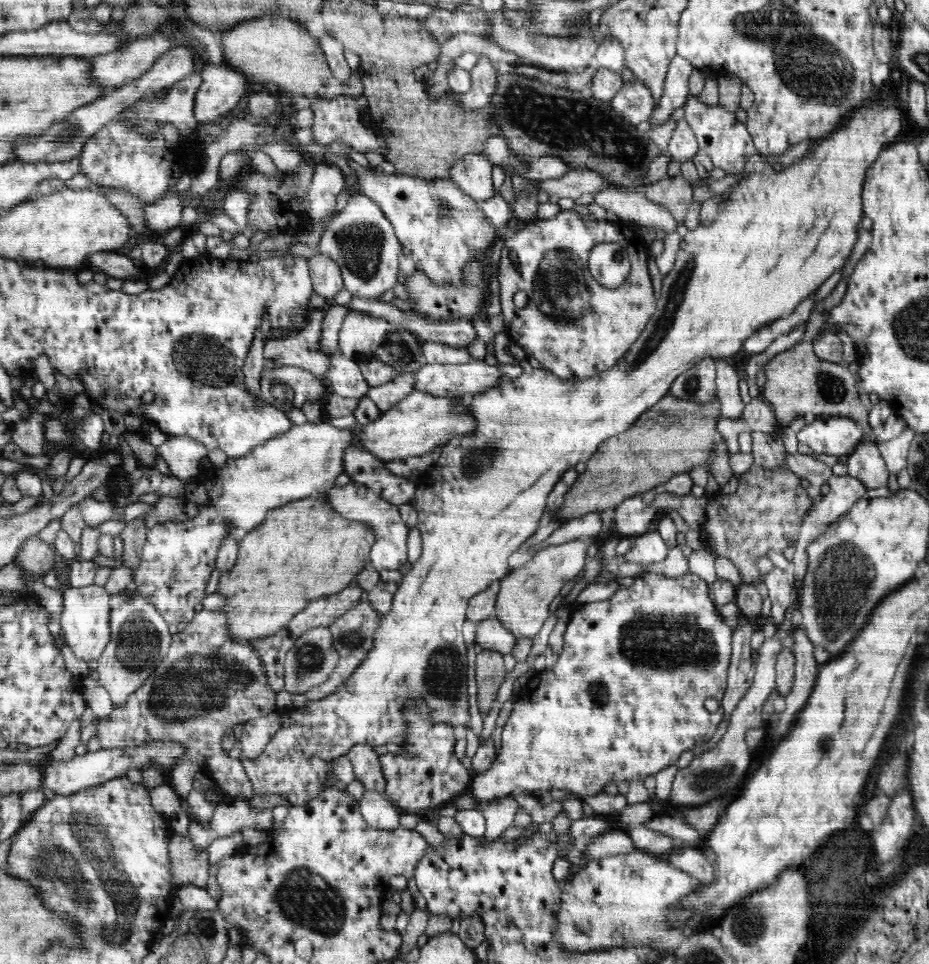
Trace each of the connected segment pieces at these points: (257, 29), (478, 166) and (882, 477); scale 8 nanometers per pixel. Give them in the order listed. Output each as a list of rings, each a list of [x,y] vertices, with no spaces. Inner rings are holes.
[[[266,15],[222,30],[224,65],[246,75],[253,84],[272,82],[293,95],[315,100],[336,98],[340,84],[320,51],[318,39],[308,35],[304,25],[290,16]],[[338,86],[338,88],[336,88]],[[334,92],[334,94],[332,94]]]
[[[468,154],[450,167],[450,180],[476,202],[482,202],[496,196],[493,188],[492,171],[494,170],[487,156]]]
[[[874,440],[861,442],[843,461],[847,465],[847,475],[860,479],[868,490],[887,486],[890,471]]]

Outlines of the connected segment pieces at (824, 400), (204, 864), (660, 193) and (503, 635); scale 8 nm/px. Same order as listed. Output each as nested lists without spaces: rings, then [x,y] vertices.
[[[842,278],[826,298],[812,308],[802,339],[788,350],[779,349],[764,366],[764,396],[774,406],[774,414],[779,426],[789,426],[796,416],[814,414],[821,416],[848,417],[860,428],[870,427],[869,412],[862,406],[860,394],[856,389],[855,378],[845,364],[836,364],[820,359],[813,349],[813,337],[819,332],[834,303],[840,304],[847,289],[848,279]]]
[[[179,834],[172,836],[168,848],[172,864],[171,883],[176,886],[171,890],[171,894],[186,883],[194,883],[206,889],[209,877],[207,850],[196,850],[190,836],[182,837]]]
[[[668,177],[652,183],[644,189],[644,196],[668,207],[676,222],[684,222],[688,204],[693,202],[693,186],[684,177]]]
[[[496,617],[476,624],[475,643],[478,651],[492,650],[502,655],[511,654],[517,638]]]

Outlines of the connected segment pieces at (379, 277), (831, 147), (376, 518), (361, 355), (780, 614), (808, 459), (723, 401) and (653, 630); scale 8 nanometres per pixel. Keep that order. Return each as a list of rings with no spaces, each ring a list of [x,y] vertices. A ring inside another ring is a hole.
[[[363,194],[350,197],[344,209],[334,215],[320,240],[320,254],[338,264],[345,288],[362,299],[375,298],[394,288],[398,284],[398,266],[404,264],[402,244],[380,208]]]
[[[888,81],[885,85],[885,88],[883,90],[880,90],[880,92],[876,93],[872,98],[870,98],[868,101],[864,101],[863,105],[860,105],[860,108],[854,110],[854,112],[850,112],[850,116],[847,116],[847,119],[844,120],[844,124],[840,126],[840,128],[834,130],[831,132],[830,135],[828,135],[826,138],[822,139],[822,142],[812,150],[812,153],[808,155],[807,157],[804,157],[802,160],[800,160],[798,163],[794,163],[785,169],[783,169],[781,172],[776,172],[774,168],[770,165],[770,162],[766,160],[764,155],[761,155],[758,151],[754,156],[752,156],[748,163],[743,168],[743,171],[741,173],[737,174],[738,177],[738,184],[736,184],[730,192],[723,194],[724,199],[721,202],[721,205],[719,206],[719,211],[717,212],[717,215],[713,218],[713,221],[710,224],[707,225],[698,225],[694,230],[691,230],[684,234],[684,237],[681,238],[680,242],[680,250],[678,250],[678,256],[675,260],[674,268],[664,276],[662,284],[661,284],[661,291],[658,295],[658,299],[656,301],[656,308],[654,311],[654,314],[651,316],[651,319],[648,321],[648,324],[646,325],[645,331],[638,337],[638,340],[632,344],[632,346],[628,349],[628,352],[624,353],[624,356],[618,360],[618,362],[612,366],[612,368],[608,369],[607,371],[596,373],[594,376],[591,376],[587,379],[582,379],[579,382],[576,382],[575,380],[564,380],[560,379],[560,377],[553,375],[552,373],[544,372],[542,368],[540,369],[534,369],[532,367],[532,370],[526,374],[526,372],[523,372],[520,376],[513,378],[511,381],[504,381],[502,384],[498,386],[494,386],[493,388],[490,388],[489,390],[486,390],[485,392],[479,393],[476,396],[471,396],[469,399],[468,411],[470,411],[470,415],[474,415],[474,419],[476,419],[476,430],[472,432],[472,434],[466,434],[466,436],[456,436],[456,438],[452,438],[446,444],[446,446],[443,446],[441,448],[442,452],[437,460],[438,466],[440,468],[436,468],[434,466],[434,470],[432,471],[432,474],[430,474],[430,482],[440,482],[440,484],[420,484],[418,486],[418,490],[416,490],[416,510],[420,510],[420,512],[417,512],[417,524],[418,531],[420,531],[420,538],[422,539],[422,550],[420,558],[412,565],[412,568],[410,568],[410,571],[407,574],[403,575],[402,580],[400,580],[399,588],[397,589],[397,592],[395,593],[395,596],[393,597],[393,604],[391,607],[391,611],[388,612],[388,615],[385,615],[384,617],[380,618],[380,622],[375,628],[375,638],[374,642],[372,642],[372,651],[369,651],[365,655],[365,659],[358,666],[356,672],[350,676],[348,680],[343,682],[341,686],[337,688],[337,690],[322,699],[318,700],[310,700],[310,702],[307,702],[306,706],[301,708],[292,708],[282,711],[282,720],[281,720],[281,728],[277,730],[275,735],[272,737],[270,742],[266,744],[266,748],[264,748],[264,752],[256,758],[256,760],[250,760],[249,758],[245,758],[245,756],[240,756],[239,760],[240,763],[244,766],[244,771],[246,771],[246,775],[248,775],[248,779],[252,781],[252,787],[254,787],[254,793],[256,793],[256,796],[258,795],[284,795],[286,799],[288,799],[288,803],[290,803],[290,806],[300,806],[304,803],[307,803],[309,800],[312,800],[313,798],[316,798],[316,795],[319,794],[320,791],[332,786],[328,784],[329,777],[335,776],[333,774],[333,767],[334,762],[336,758],[339,758],[339,756],[344,756],[348,754],[348,751],[351,750],[351,748],[354,745],[370,745],[371,747],[380,746],[381,744],[388,744],[388,743],[394,743],[398,744],[400,746],[403,746],[404,743],[408,742],[408,737],[406,737],[406,734],[408,734],[408,726],[406,726],[406,721],[403,719],[403,708],[407,707],[407,704],[409,702],[415,703],[416,701],[419,701],[420,699],[424,699],[426,701],[426,705],[428,705],[428,709],[430,709],[430,719],[435,722],[435,724],[444,724],[446,722],[447,724],[453,725],[453,730],[456,730],[457,727],[466,727],[466,731],[470,729],[470,713],[468,713],[468,664],[467,664],[467,648],[466,643],[464,643],[464,638],[462,637],[462,627],[464,624],[464,621],[466,619],[467,609],[469,601],[472,597],[475,596],[475,594],[478,594],[480,592],[483,592],[484,590],[488,589],[489,585],[492,581],[499,582],[504,576],[508,574],[508,558],[510,558],[510,554],[512,552],[518,551],[518,548],[526,542],[526,540],[530,540],[530,538],[535,534],[536,530],[540,527],[541,523],[543,522],[545,514],[545,509],[547,506],[547,496],[552,492],[552,489],[555,487],[555,484],[562,478],[562,475],[564,472],[566,472],[568,469],[574,469],[576,464],[578,462],[584,462],[586,463],[588,459],[591,458],[592,455],[595,454],[595,452],[598,450],[598,447],[608,438],[611,436],[616,436],[617,434],[620,434],[621,432],[627,431],[628,428],[632,426],[636,422],[636,420],[639,419],[639,416],[643,414],[644,411],[647,411],[648,408],[650,408],[653,404],[656,404],[658,401],[662,400],[664,396],[669,395],[669,391],[671,388],[672,382],[680,376],[684,371],[687,371],[691,366],[694,366],[695,364],[698,364],[701,360],[704,360],[705,358],[712,357],[713,359],[716,357],[723,357],[726,358],[728,356],[732,356],[733,354],[736,354],[741,348],[744,340],[747,338],[750,338],[754,332],[758,332],[760,328],[766,326],[766,324],[770,324],[772,320],[778,320],[779,318],[790,316],[790,313],[794,312],[796,310],[796,306],[802,302],[805,298],[810,297],[811,294],[814,294],[815,291],[822,286],[822,283],[826,278],[830,278],[836,270],[840,270],[840,268],[844,267],[845,264],[848,262],[848,258],[852,256],[852,252],[854,252],[854,247],[856,246],[857,240],[858,240],[858,226],[861,226],[861,220],[865,217],[864,209],[862,209],[862,199],[863,199],[863,189],[866,183],[867,178],[867,171],[868,166],[872,165],[877,159],[878,156],[881,156],[881,153],[884,152],[886,148],[889,148],[890,146],[902,142],[903,137],[903,131],[905,128],[905,120],[903,118],[903,110],[900,106],[900,100],[898,99],[898,88],[894,87],[894,85],[891,85],[891,81]]]
[[[351,481],[345,486],[333,486],[324,490],[329,505],[346,520],[355,520],[367,524],[374,533],[375,541],[371,546],[369,557],[376,570],[396,570],[407,561],[407,538],[409,528],[402,520],[398,506],[382,499],[372,489]]]
[[[350,310],[341,324],[338,352],[358,364],[366,382],[375,387],[393,381],[402,373],[416,372],[424,361],[420,343],[401,324]]]
[[[774,566],[768,573],[763,574],[763,583],[768,587],[768,601],[772,603],[772,623],[778,626],[785,620],[787,609],[795,600],[793,575],[790,570],[784,571]]]
[[[799,452],[791,455],[786,453],[785,464],[799,478],[809,481],[807,488],[808,497],[813,500],[821,495],[820,486],[826,485],[832,478],[832,467],[818,461],[810,455],[803,455]]]
[[[727,362],[716,363],[717,399],[720,400],[721,418],[737,419],[745,404],[740,397],[738,374]]]
[[[646,571],[635,577],[634,583],[627,589],[618,589],[609,600],[575,605],[570,622],[566,626],[566,632],[564,632],[564,650],[560,654],[558,662],[551,669],[537,673],[521,687],[512,712],[506,720],[506,726],[502,730],[500,750],[489,765],[480,767],[472,776],[470,788],[466,792],[472,794],[478,801],[486,803],[506,797],[519,790],[525,793],[535,791],[539,793],[558,788],[570,790],[571,794],[578,797],[594,796],[603,792],[604,787],[612,782],[644,781],[648,775],[658,774],[668,765],[676,765],[682,752],[692,750],[700,742],[709,741],[722,722],[724,709],[719,708],[716,712],[710,712],[706,709],[704,702],[708,698],[716,698],[722,702],[722,698],[724,698],[724,692],[728,686],[728,669],[732,667],[733,630],[726,624],[719,608],[710,598],[711,588],[708,585],[700,576],[690,572],[683,574],[683,577],[664,577],[656,572]]]

